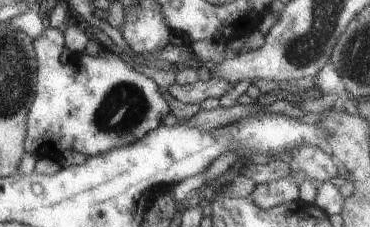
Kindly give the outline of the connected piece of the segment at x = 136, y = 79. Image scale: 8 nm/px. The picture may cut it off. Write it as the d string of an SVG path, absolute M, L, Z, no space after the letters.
M63 27L44 28L44 31L33 39L33 46L39 71L34 101L27 115L27 134L23 146L25 151L35 157L40 157L42 151L51 146L61 153L65 149L74 149L87 157L97 156L142 139L149 131L160 127L164 117L170 113L170 107L162 97L160 86L145 74L136 71L107 47L103 47L104 52L96 56L73 55L68 63L62 63L60 55L65 47Z

